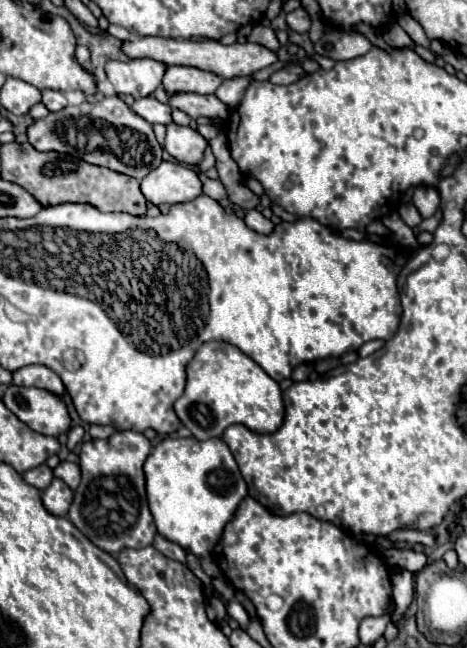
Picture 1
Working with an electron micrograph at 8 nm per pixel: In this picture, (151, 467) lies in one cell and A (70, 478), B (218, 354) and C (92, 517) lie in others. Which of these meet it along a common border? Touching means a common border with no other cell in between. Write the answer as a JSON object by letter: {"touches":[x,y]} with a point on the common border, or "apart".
{"A":"apart","B":{"touches":[203,440]},"C":{"touches":[145,491]}}

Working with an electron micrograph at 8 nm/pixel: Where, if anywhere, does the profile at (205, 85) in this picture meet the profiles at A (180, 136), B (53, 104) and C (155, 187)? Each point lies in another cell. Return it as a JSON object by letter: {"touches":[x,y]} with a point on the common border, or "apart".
{"A":"apart","B":"apart","C":"apart"}

